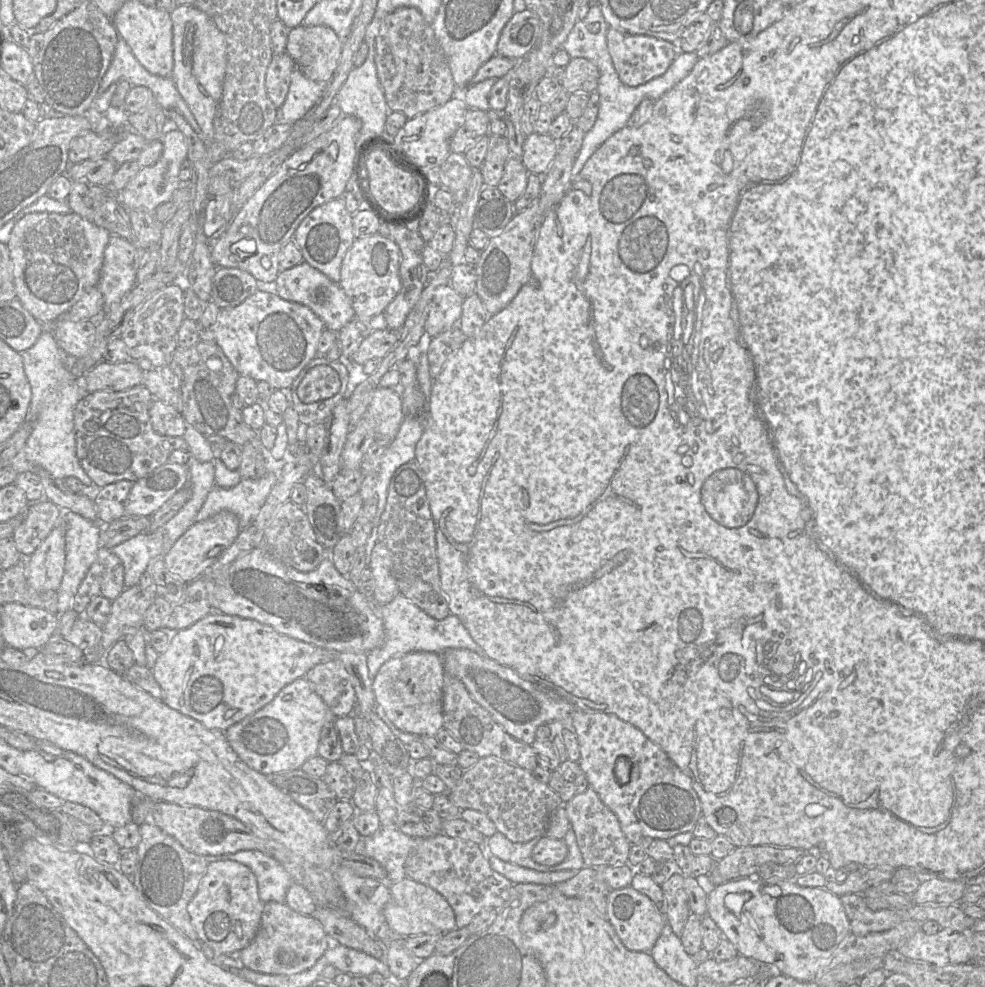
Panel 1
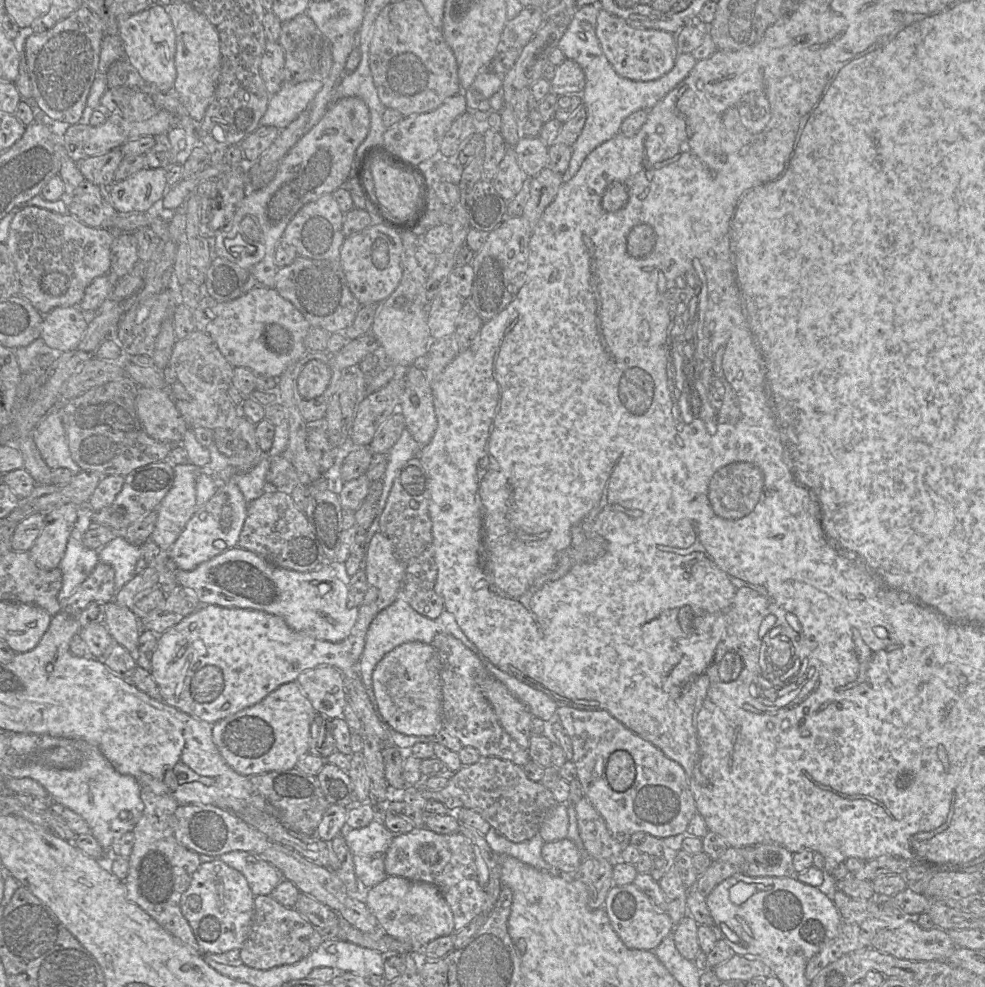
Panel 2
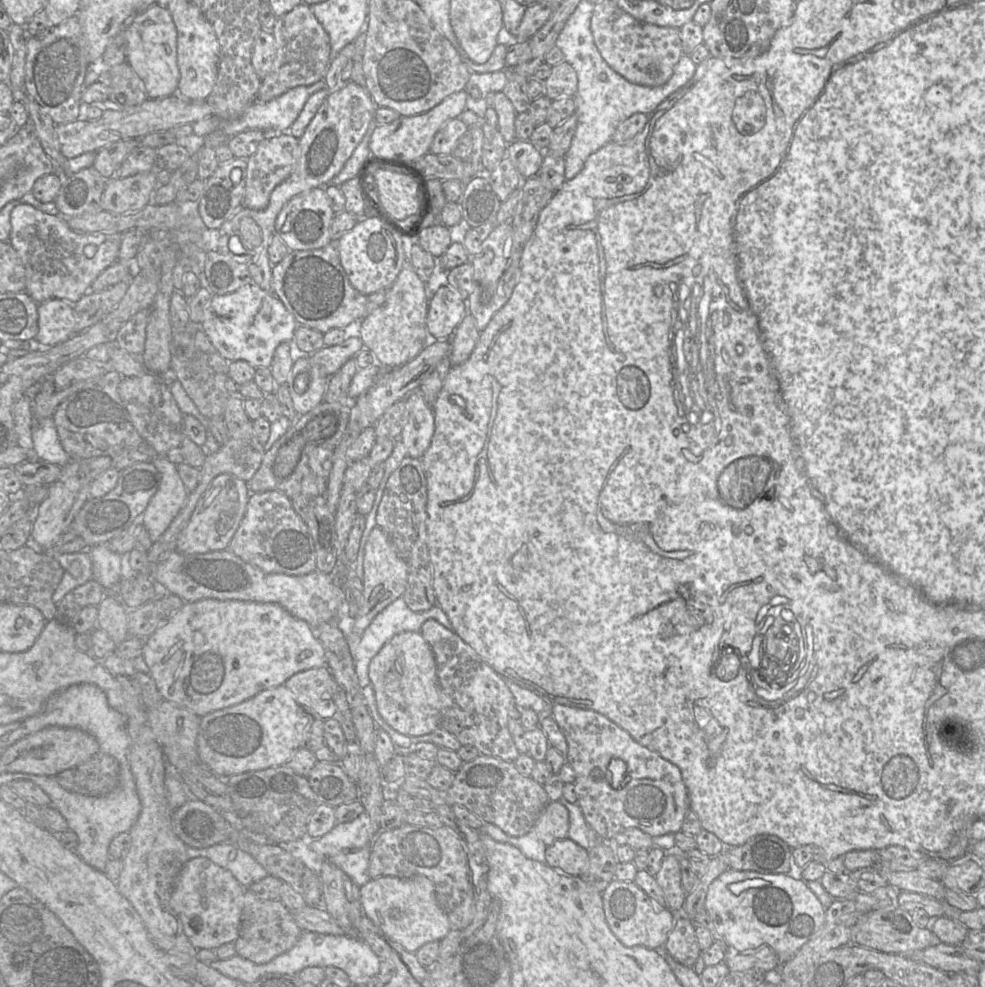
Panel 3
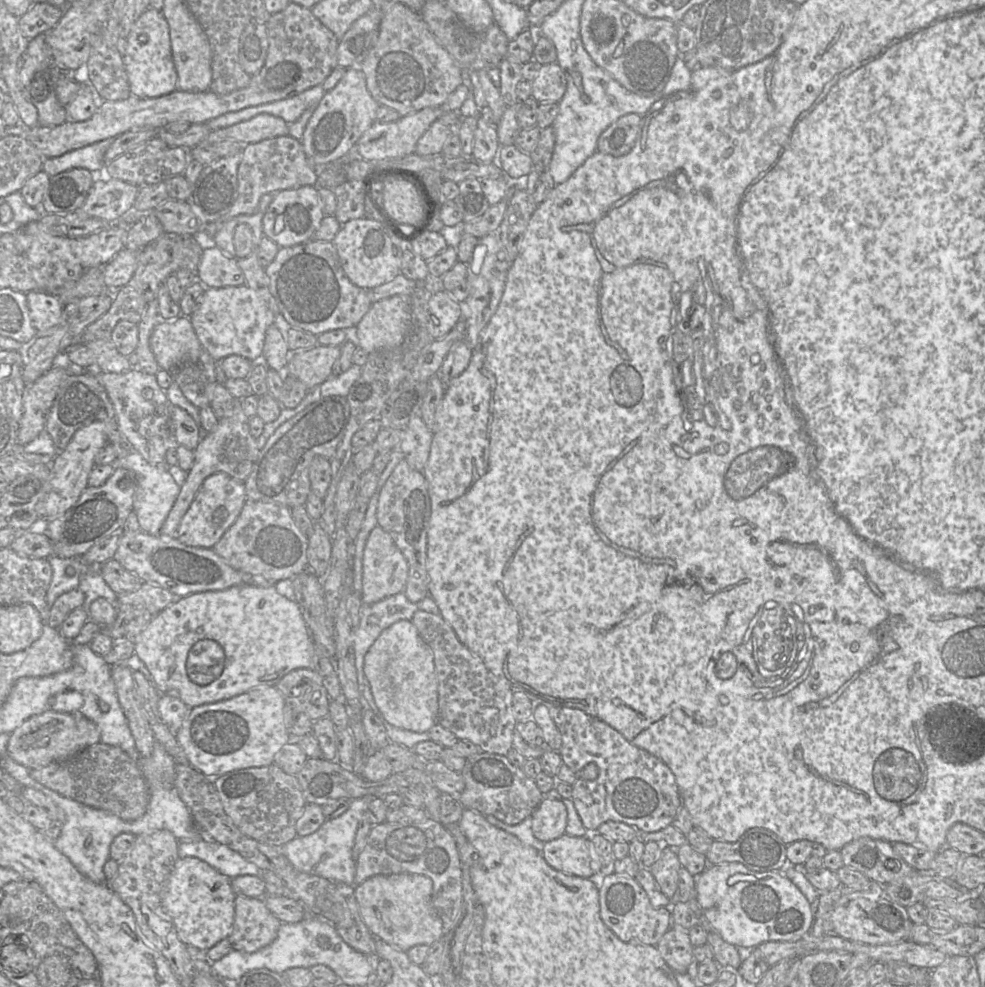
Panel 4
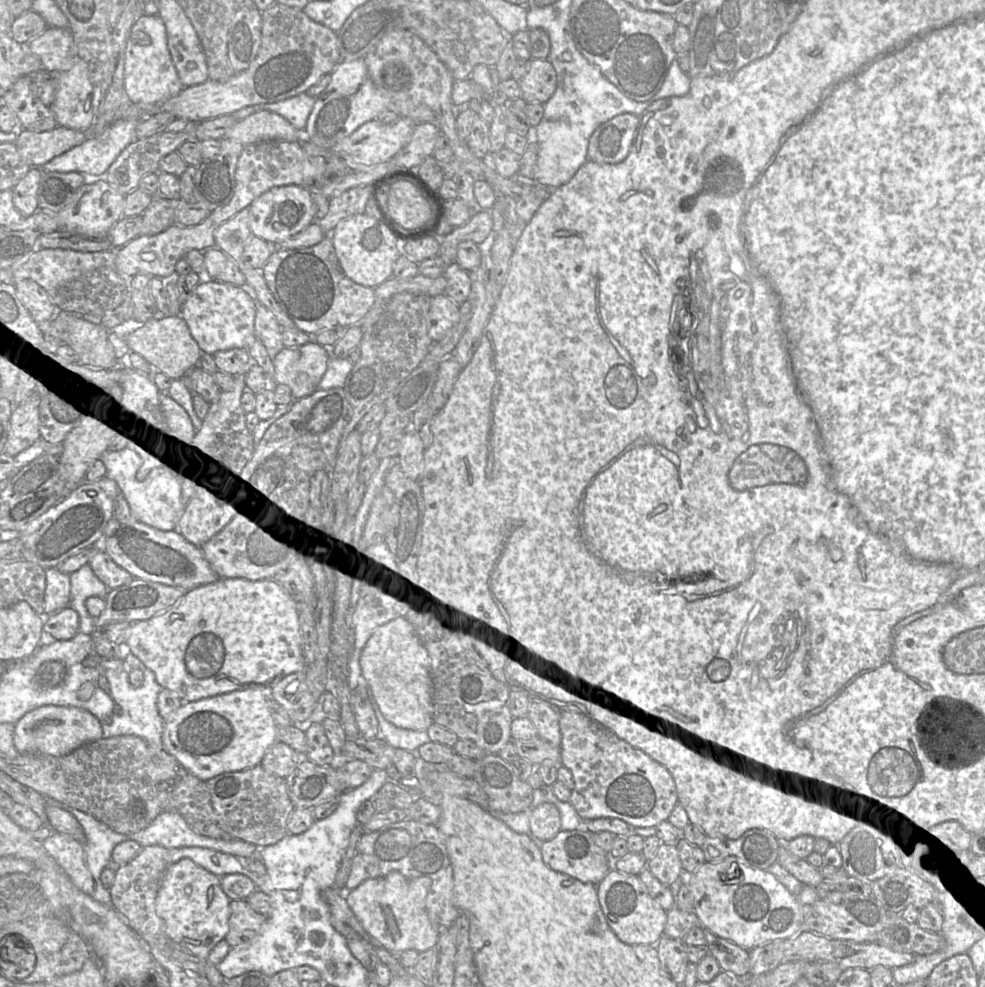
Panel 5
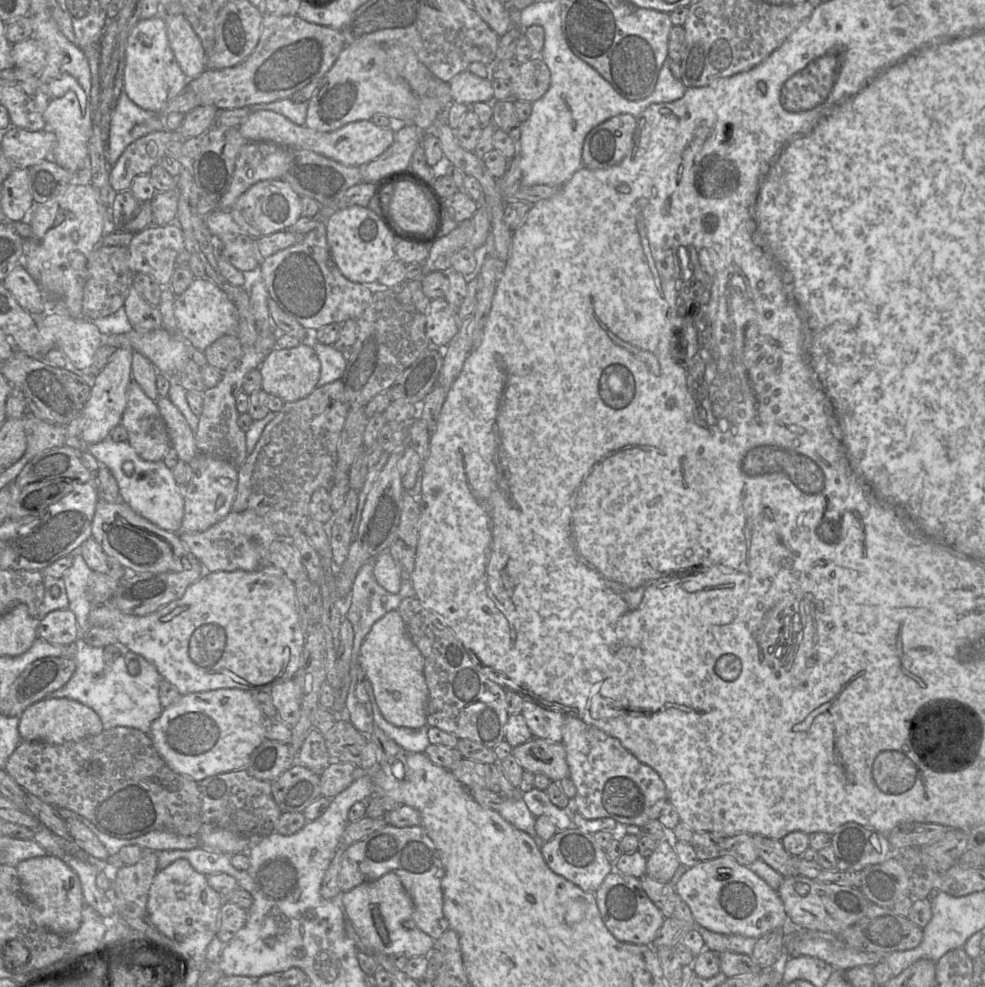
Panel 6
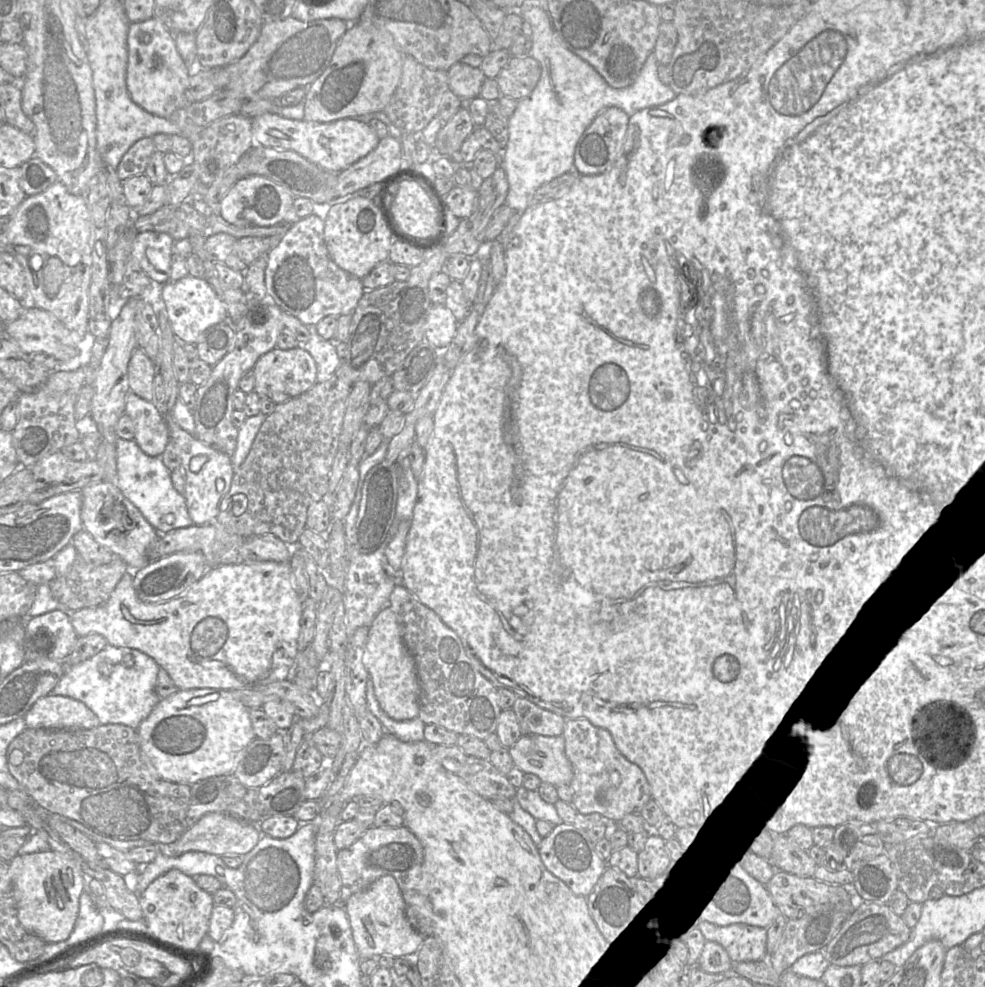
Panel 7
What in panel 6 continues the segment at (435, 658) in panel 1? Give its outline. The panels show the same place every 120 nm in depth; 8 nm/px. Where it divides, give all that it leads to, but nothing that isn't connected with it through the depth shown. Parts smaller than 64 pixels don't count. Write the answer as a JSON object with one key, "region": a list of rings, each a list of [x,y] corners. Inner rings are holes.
{"region":[[[392,610],[377,620],[364,639],[358,663],[365,671],[382,716],[397,727],[420,728],[427,724],[428,687],[424,659],[410,638],[398,612]]]}

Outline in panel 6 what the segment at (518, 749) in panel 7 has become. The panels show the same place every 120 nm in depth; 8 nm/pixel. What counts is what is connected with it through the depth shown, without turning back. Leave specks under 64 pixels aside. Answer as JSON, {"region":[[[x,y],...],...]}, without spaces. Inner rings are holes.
{"region":[[[532,736],[527,742],[512,749],[519,764],[532,773],[541,772],[551,781],[559,782],[569,777],[565,747],[561,742],[551,742]]]}

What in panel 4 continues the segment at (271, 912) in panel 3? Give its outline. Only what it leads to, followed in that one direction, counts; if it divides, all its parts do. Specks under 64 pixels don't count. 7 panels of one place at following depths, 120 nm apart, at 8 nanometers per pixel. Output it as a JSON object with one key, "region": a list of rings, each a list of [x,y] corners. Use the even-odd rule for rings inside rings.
{"region":[[[237,896],[233,931],[228,940],[232,949],[254,953],[277,938],[281,924],[267,908],[264,898]]]}

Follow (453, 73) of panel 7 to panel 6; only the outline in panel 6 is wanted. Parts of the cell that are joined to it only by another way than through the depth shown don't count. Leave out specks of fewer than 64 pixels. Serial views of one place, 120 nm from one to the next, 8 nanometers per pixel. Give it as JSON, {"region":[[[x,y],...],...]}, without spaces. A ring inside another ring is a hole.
{"region":[[[469,70],[455,75],[448,83],[454,102],[472,105],[477,102],[492,104],[495,101],[492,81],[480,78]]]}

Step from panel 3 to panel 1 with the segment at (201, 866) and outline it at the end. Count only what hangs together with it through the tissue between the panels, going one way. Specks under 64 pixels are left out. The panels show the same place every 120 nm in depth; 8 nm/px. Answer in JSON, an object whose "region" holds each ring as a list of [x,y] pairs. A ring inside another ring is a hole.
{"region":[[[225,860],[208,864],[187,910],[198,941],[218,954],[230,954],[243,950],[254,940],[260,928],[264,904],[259,897],[257,879],[252,870],[239,862]]]}

